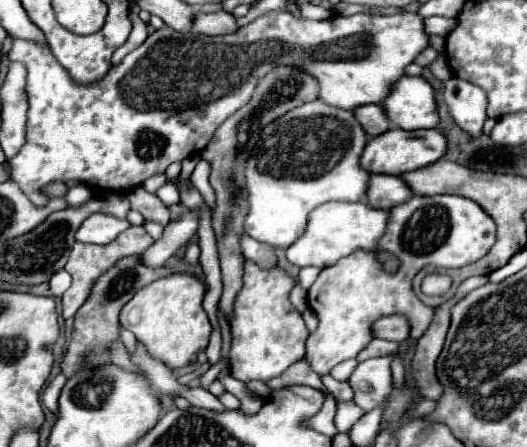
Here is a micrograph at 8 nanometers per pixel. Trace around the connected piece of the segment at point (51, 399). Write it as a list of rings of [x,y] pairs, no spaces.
[[[58,374],[52,382],[46,384],[44,392],[42,392],[42,402],[44,406],[52,412],[52,414],[58,414],[58,396],[60,396],[60,390],[66,382],[66,376],[64,374]]]

